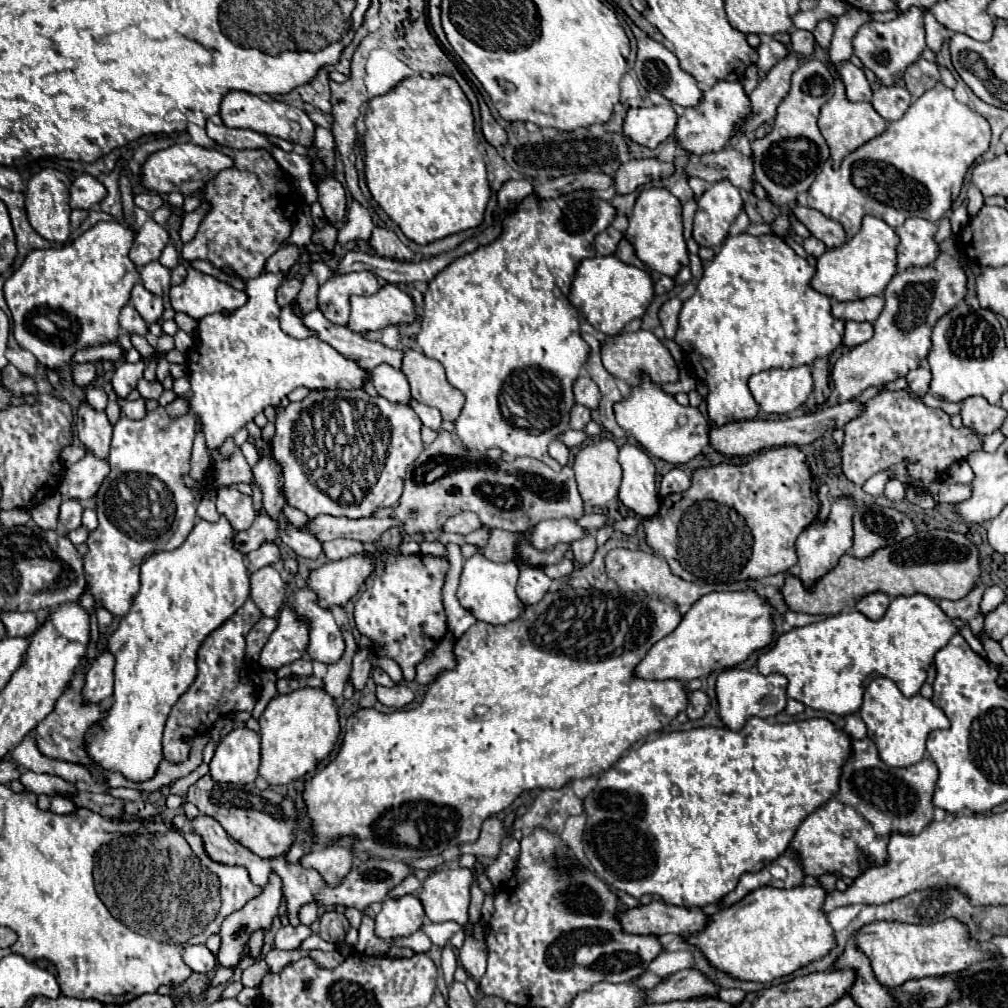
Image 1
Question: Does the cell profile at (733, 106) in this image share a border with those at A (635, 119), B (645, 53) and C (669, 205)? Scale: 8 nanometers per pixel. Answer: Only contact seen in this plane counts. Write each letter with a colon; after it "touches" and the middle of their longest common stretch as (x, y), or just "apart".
A: touches (675, 127)
B: touches (697, 103)
C: apart

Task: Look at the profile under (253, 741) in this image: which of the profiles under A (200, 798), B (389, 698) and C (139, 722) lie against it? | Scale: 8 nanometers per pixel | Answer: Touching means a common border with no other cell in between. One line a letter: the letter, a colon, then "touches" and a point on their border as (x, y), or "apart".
A: touches (229, 783)
B: apart
C: apart

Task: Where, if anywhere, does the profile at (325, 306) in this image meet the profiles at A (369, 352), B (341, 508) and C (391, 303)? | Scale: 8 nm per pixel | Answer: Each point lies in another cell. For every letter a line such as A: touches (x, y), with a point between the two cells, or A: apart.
A: touches (330, 321)
B: apart
C: touches (358, 295)

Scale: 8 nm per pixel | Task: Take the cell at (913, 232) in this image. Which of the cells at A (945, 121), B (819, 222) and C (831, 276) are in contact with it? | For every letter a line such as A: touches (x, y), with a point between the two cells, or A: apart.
A: touches (917, 217)
B: apart
C: touches (896, 248)

